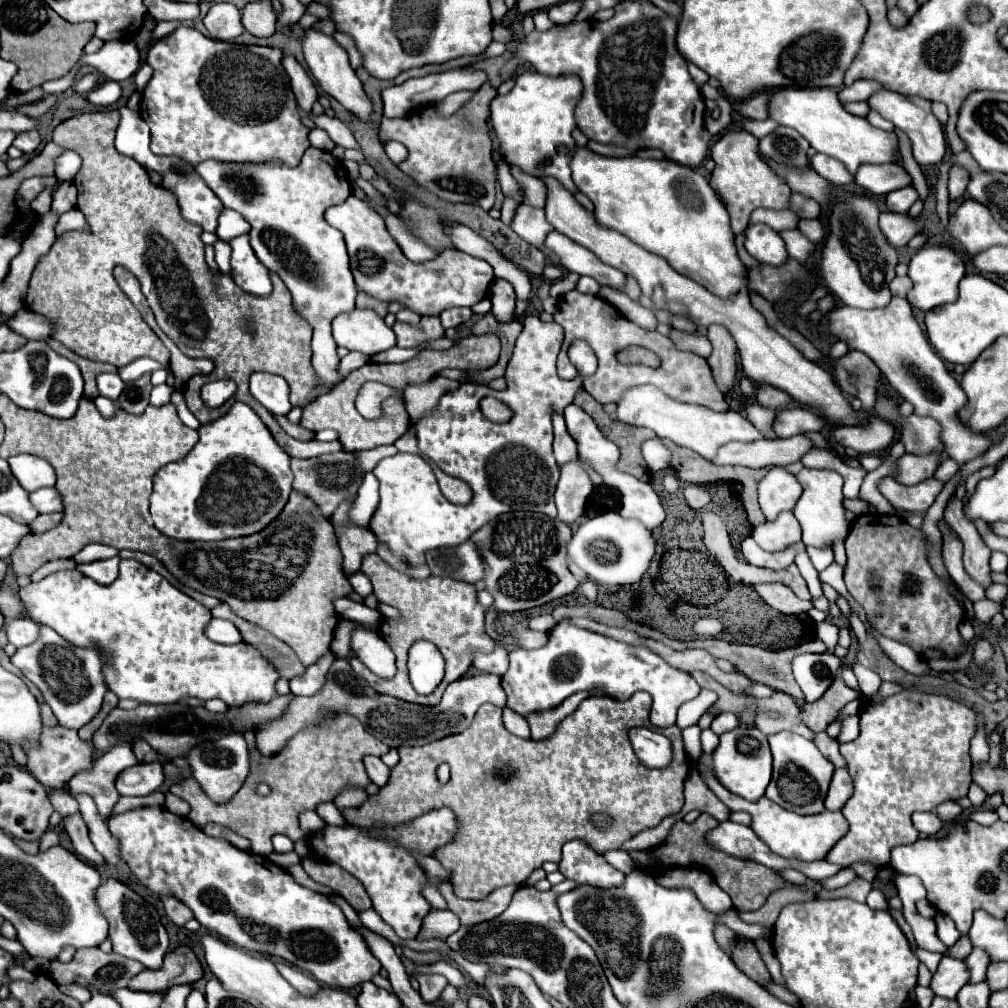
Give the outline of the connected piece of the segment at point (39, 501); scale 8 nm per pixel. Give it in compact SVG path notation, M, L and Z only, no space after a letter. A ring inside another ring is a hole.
M41 488L31 496L31 502L33 506L37 506L37 510L41 510L41 514L45 512L61 512L65 506L63 506L63 498L61 494L57 492L57 488Z

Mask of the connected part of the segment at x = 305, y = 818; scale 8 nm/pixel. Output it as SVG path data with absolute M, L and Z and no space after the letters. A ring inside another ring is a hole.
M315 810L301 812L299 820L301 820L301 828L305 830L305 834L313 834L315 830L319 830L319 826L323 826L323 820L317 816Z

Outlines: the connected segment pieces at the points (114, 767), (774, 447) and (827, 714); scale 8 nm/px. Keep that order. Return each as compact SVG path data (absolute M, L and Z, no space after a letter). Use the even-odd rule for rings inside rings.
M119 742L117 746L113 746L113 750L93 760L93 764L87 770L77 772L69 780L69 792L73 796L79 792L87 792L97 802L99 814L103 818L109 818L117 800L121 798L121 794L115 788L115 778L119 776L119 772L133 764L137 764L137 758L131 750L131 744Z
M797 434L791 438L773 438L761 442L731 442L725 444L713 464L739 464L747 468L767 468L767 466L787 466L801 460L813 442L805 434Z
M837 676L837 682L833 682L833 686L829 686L829 690L823 694L823 698L819 698L813 704L801 706L801 718L811 730L823 732L837 718L839 710L847 702L857 700L857 698L861 698L861 694L847 688L845 682Z

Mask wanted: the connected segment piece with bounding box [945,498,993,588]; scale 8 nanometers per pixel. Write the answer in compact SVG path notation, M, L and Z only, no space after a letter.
M953 498L947 504L947 508L945 508L945 518L949 520L951 528L957 532L957 536L965 544L965 552L963 552L965 572L975 582L979 582L983 588L989 588L993 584L993 580L991 580L991 568L989 568L991 550L981 540L977 528L965 518L965 514L963 514L963 502L957 500L957 498Z

